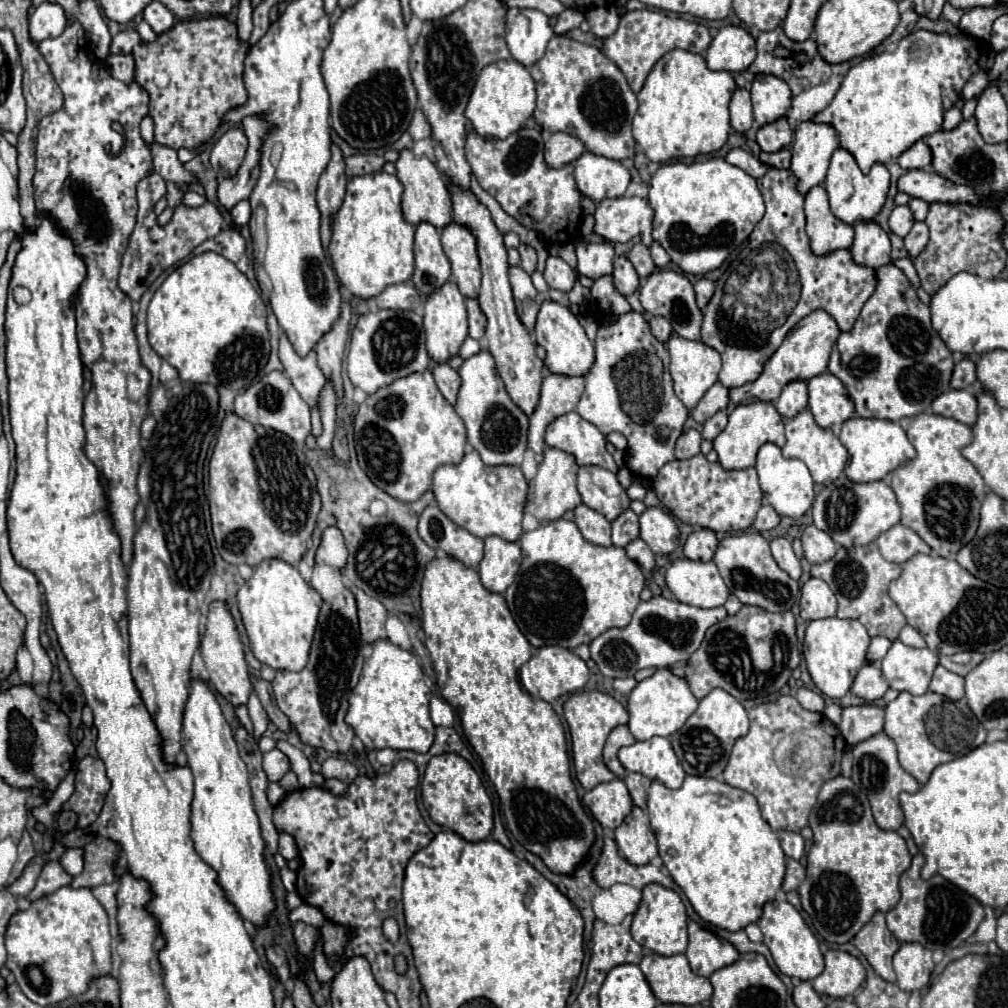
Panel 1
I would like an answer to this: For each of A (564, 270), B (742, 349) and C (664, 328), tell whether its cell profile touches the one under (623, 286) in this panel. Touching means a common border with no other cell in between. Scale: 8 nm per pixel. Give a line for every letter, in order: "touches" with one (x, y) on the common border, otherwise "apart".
A: apart
B: apart
C: apart

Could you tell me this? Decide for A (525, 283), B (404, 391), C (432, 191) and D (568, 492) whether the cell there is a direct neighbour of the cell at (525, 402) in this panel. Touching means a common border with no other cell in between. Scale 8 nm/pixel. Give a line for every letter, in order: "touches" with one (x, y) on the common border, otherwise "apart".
A: touches (515, 304)
B: apart
C: touches (451, 200)
D: apart

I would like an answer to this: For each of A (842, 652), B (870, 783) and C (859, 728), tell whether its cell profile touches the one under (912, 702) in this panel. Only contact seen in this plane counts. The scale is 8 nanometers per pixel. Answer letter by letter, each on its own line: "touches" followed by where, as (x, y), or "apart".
A: apart
B: touches (898, 759)
C: touches (883, 720)

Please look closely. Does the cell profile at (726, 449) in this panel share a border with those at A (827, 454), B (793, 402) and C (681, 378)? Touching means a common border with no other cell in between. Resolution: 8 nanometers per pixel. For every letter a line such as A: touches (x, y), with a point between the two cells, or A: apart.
A: touches (784, 434)
B: touches (777, 412)
C: apart

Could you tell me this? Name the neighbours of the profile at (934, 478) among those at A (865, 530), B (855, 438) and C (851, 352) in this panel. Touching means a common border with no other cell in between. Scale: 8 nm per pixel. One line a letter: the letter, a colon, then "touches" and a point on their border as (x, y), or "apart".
A: touches (895, 499)
B: touches (910, 459)
C: touches (920, 413)

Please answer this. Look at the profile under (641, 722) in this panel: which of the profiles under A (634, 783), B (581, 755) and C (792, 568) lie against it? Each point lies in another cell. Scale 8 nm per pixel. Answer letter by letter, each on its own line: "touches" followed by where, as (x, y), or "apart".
A: apart
B: touches (628, 715)
C: apart

